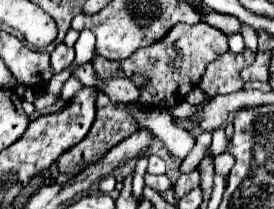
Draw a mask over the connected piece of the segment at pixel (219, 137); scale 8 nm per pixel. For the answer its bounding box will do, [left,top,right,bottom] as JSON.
[212,128,230,156]

